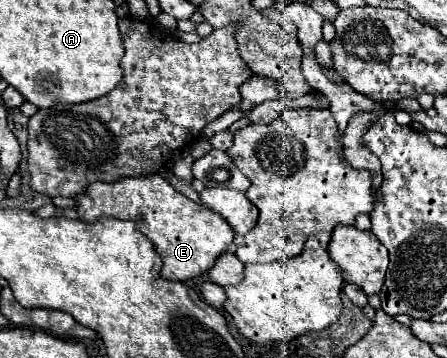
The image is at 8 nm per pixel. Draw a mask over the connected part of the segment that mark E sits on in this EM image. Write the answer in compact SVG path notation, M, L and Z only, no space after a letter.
M147 175L141 179L121 179L115 183L93 183L85 193L75 197L77 213L83 221L93 223L101 217L115 219L137 219L141 217L139 229L145 233L157 253L163 259L161 277L173 281L187 281L209 271L219 255L233 249L233 227L215 211L191 201L173 189L173 185L161 175Z

